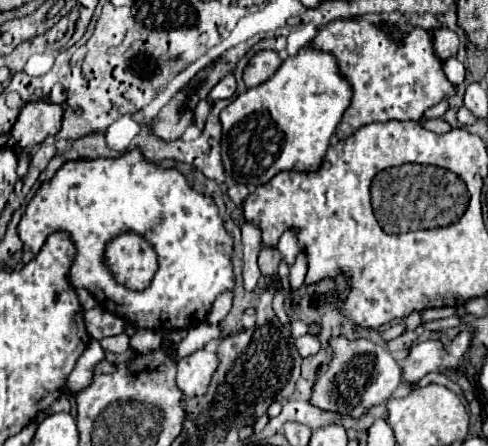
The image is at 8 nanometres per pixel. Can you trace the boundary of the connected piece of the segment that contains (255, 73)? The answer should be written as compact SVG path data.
M262 50L262 52L256 52L248 66L244 68L244 82L246 82L246 88L254 88L262 82L266 82L270 76L274 76L274 72L280 68L282 60L278 56L278 52L274 50Z

